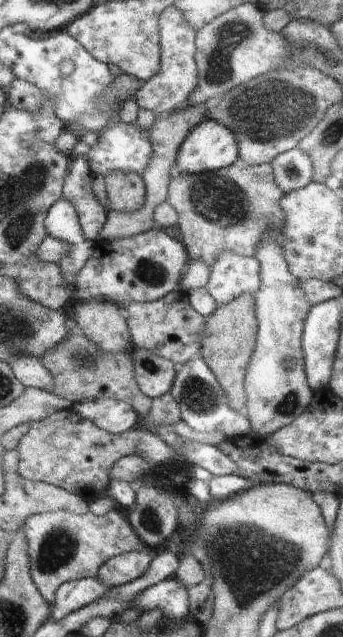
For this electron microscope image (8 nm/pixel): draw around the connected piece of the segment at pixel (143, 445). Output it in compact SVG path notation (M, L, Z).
M72 407L57 411L49 418L32 422L19 443L18 473L22 477L52 483L56 487L75 493L89 503L106 488L110 481L110 468L121 457L141 454L150 463L154 461L154 466L158 465L158 471L164 470L164 465L167 469L170 463L182 461L181 455L174 451L172 446L154 432L149 432L145 426L138 425L128 431L111 434L93 421L82 417Z

